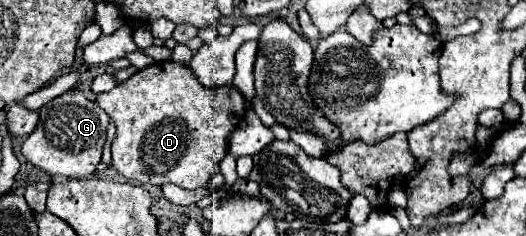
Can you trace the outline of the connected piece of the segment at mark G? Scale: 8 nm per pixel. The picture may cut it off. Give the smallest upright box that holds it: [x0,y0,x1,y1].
[21,90,109,178]

